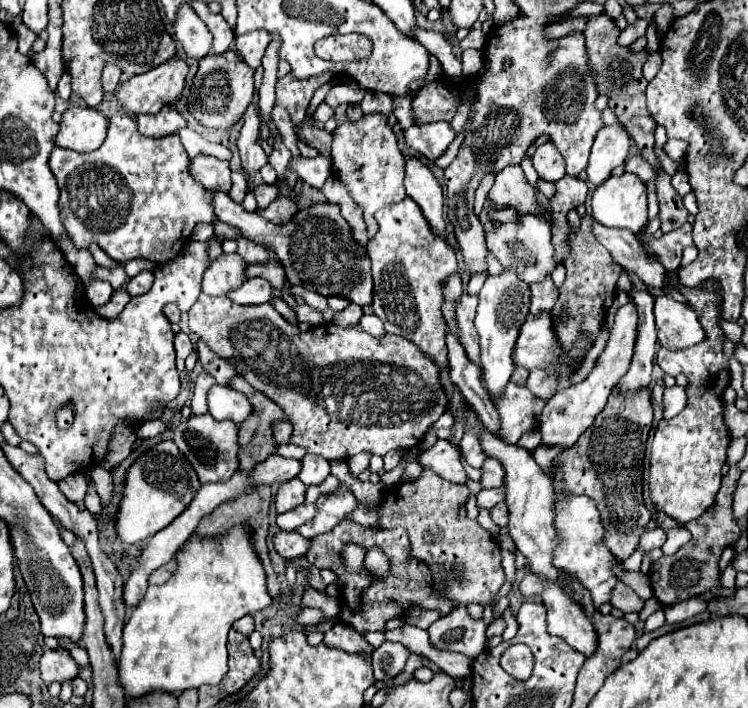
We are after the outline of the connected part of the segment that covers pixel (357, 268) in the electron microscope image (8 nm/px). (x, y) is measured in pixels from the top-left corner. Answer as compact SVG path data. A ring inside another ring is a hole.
M209 190L211 204L217 218L229 226L235 226L243 232L245 238L255 240L259 244L271 246L277 258L283 262L287 278L291 284L303 286L307 290L319 292L323 296L343 296L349 298L353 304L363 306L371 304L373 280L371 280L371 264L363 250L353 242L351 228L339 214L337 204L315 204L305 210L299 210L285 226L275 226L255 212L245 212L241 204L233 202L225 192Z

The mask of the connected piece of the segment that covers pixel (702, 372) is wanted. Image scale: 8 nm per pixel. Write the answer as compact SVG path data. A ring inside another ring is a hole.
M705 282L695 290L681 286L683 296L689 300L689 306L699 314L699 320L707 332L707 340L695 344L687 350L663 350L657 352L657 364L669 376L685 374L689 378L687 408L671 420L661 420L651 446L651 500L667 516L675 518L679 524L687 524L699 518L717 496L721 486L721 468L727 460L725 450L731 442L731 436L723 422L723 390L729 384L729 364L723 356L723 332L717 324L717 294L719 286L715 282Z

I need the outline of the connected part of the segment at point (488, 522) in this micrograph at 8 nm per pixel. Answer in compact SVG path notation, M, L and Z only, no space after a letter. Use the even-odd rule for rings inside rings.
M478 508L479 515L477 517L477 522L485 528L494 538L497 538L499 536L500 527L497 526L493 522L493 520L490 517L489 510L484 508Z

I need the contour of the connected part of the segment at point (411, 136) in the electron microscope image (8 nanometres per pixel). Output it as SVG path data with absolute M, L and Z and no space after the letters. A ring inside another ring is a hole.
M429 122L423 126L411 126L405 130L407 144L419 154L437 160L453 142L455 130L449 122Z

